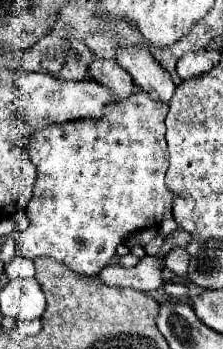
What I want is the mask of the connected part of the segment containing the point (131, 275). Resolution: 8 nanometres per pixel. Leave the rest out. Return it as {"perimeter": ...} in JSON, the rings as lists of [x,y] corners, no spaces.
{"perimeter":[[[144,257],[136,267],[124,269],[120,265],[108,265],[106,269],[100,271],[100,279],[106,285],[116,285],[116,287],[132,287],[136,291],[152,293],[162,285],[162,263],[158,263],[154,257]]]}

